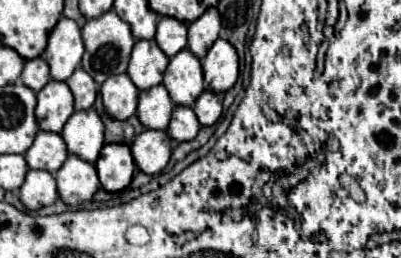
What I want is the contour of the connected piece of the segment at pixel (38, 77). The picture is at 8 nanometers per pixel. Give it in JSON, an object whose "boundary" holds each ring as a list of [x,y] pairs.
{"boundary":[[[42,57],[28,59],[22,71],[22,81],[28,85],[32,91],[40,91],[48,81],[50,81],[50,67]]]}

